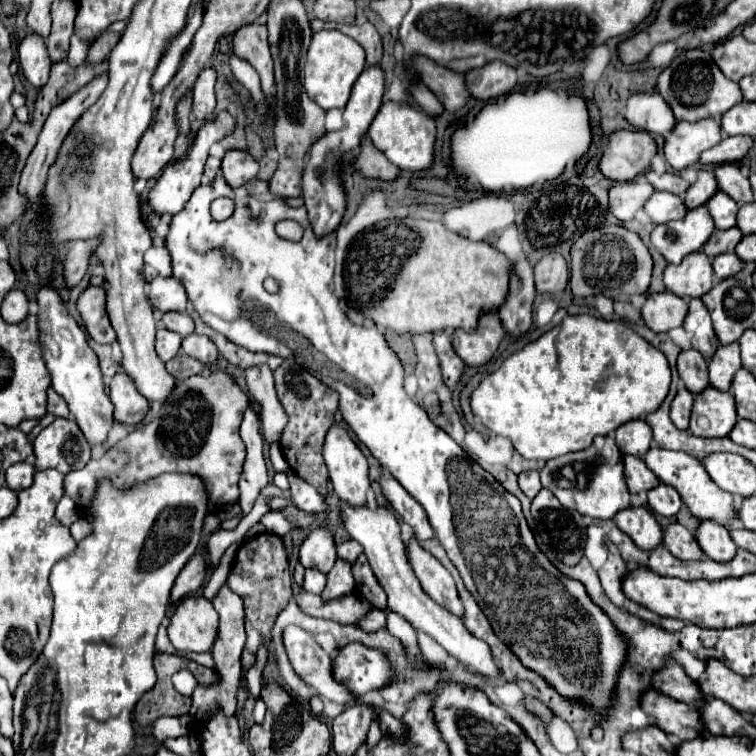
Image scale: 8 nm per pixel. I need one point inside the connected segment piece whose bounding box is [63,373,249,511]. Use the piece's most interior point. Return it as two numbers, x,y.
199,433

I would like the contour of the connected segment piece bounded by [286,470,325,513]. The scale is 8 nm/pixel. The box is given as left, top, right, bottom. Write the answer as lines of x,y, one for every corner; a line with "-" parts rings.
290,470
287,474
289,482
293,482
293,493
291,493
291,501
297,509
301,511
309,511
309,513
315,513
315,511
325,511
325,501
323,497
305,481
301,481
297,475

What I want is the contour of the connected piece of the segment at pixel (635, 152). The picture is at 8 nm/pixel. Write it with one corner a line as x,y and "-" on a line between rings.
613,131
609,137
609,145
603,151
597,167
611,181
629,181
649,167
649,161
655,153
657,153
657,145
649,133
645,133
645,131

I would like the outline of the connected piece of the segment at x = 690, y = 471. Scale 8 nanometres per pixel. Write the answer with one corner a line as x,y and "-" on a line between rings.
651,447
647,451
647,455
643,457
645,465
667,485
673,485
679,495
683,497
685,505
691,509
691,513
697,519
715,519
717,523
725,523
725,521
733,521
735,519
735,503
737,499
731,493
721,491
707,475
707,471
703,469
701,461
697,461
691,455
685,455
683,451
669,451
669,449
659,449
659,447

